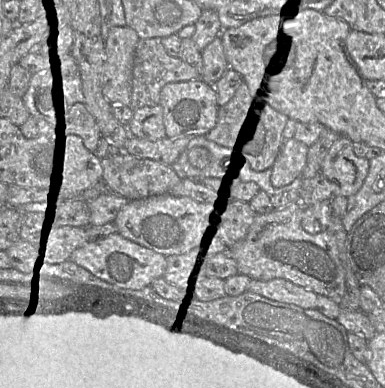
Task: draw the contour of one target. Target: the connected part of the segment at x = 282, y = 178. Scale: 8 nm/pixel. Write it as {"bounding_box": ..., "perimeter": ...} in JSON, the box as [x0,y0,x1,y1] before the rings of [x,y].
{"bounding_box":[271,139,309,187],"perimeter":[[[296,139],[283,143],[272,166],[271,183],[274,187],[289,185],[300,178],[307,164],[309,147]]]}

